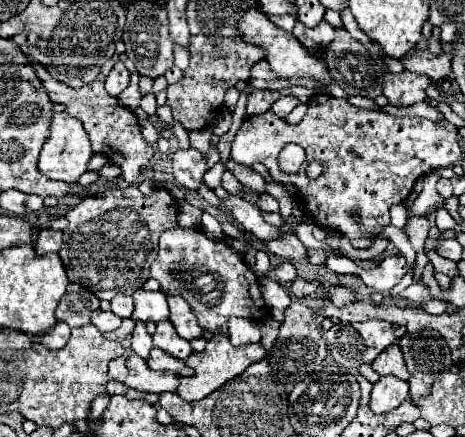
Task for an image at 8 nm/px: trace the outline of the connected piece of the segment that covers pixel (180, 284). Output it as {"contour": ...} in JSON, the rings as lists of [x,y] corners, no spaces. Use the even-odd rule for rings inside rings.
{"contour":[[[171,229],[159,239],[157,259],[151,263],[151,277],[161,283],[165,295],[181,295],[193,309],[199,325],[213,335],[229,335],[229,317],[261,319],[269,315],[265,309],[255,273],[245,265],[227,243],[211,241],[201,229]],[[213,283],[211,291],[203,291]]]}

